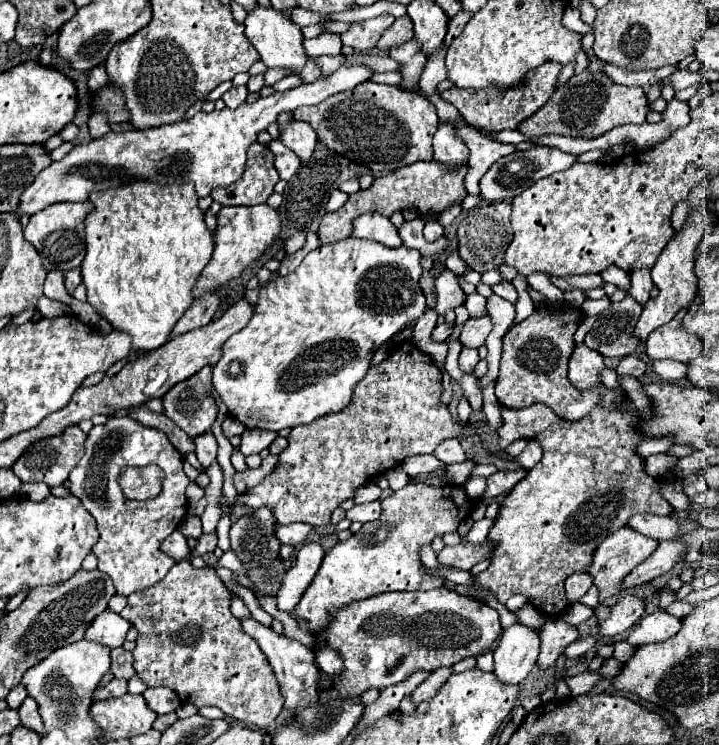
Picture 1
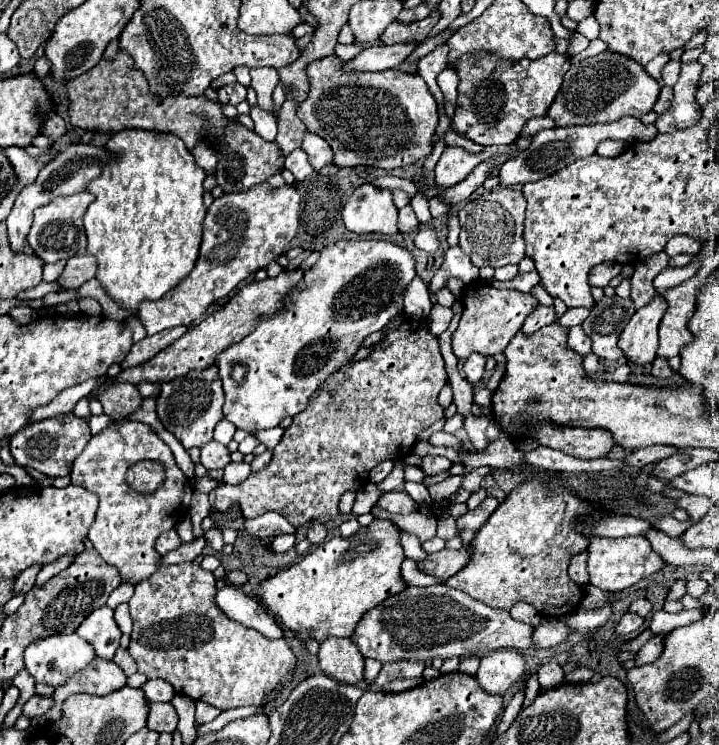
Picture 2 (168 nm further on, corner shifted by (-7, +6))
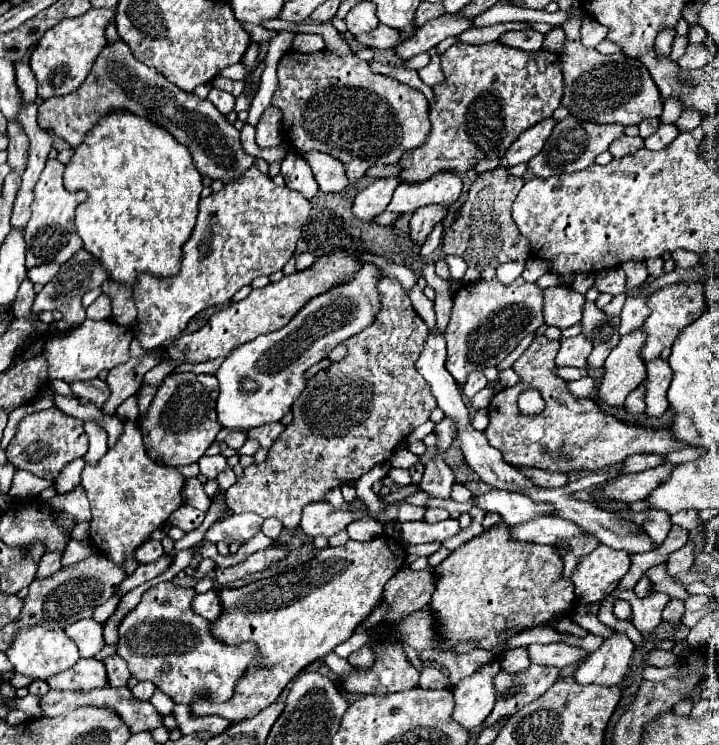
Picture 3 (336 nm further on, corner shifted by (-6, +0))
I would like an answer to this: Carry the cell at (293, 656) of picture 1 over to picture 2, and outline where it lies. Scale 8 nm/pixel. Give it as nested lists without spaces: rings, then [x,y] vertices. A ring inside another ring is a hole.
[[[227,585],[225,589],[219,589],[215,601],[225,611],[227,617],[239,621],[245,627],[257,629],[267,639],[283,639],[285,637],[285,631],[277,625],[277,621],[271,615],[267,615],[263,605],[257,603],[255,599],[251,599],[249,595],[245,595],[239,587]]]

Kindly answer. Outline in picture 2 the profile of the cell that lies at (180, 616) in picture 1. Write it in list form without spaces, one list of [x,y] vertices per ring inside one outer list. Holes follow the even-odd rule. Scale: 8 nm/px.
[[[179,563],[179,565],[165,565],[163,569],[159,569],[159,573],[155,573],[155,577],[147,577],[147,581],[141,581],[139,585],[135,585],[135,595],[131,597],[129,601],[129,609],[131,609],[131,619],[133,619],[133,633],[131,633],[131,645],[129,645],[129,653],[131,657],[135,659],[137,667],[139,667],[139,673],[147,675],[147,679],[165,679],[169,681],[175,691],[179,695],[187,695],[191,697],[193,701],[207,701],[209,705],[215,705],[219,709],[233,709],[233,707],[245,707],[245,705],[255,705],[255,707],[261,707],[265,709],[271,701],[275,701],[283,691],[289,689],[291,685],[291,677],[293,677],[293,671],[295,671],[295,665],[297,665],[297,659],[293,655],[293,651],[287,647],[285,639],[279,639],[279,641],[267,641],[259,631],[255,629],[247,629],[243,627],[239,621],[233,621],[229,619],[225,613],[221,613],[219,605],[215,603],[215,595],[217,595],[217,587],[215,587],[217,579],[211,571],[205,571],[201,565],[197,563]],[[147,633],[153,633],[153,637],[147,637]],[[273,691],[279,691],[279,695],[271,697]]]

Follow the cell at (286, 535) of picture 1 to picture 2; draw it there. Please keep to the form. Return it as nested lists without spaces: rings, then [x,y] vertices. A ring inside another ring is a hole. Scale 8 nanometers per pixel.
[[[265,513],[263,517],[247,519],[245,529],[255,537],[277,537],[283,533],[295,533],[297,529],[279,513]]]

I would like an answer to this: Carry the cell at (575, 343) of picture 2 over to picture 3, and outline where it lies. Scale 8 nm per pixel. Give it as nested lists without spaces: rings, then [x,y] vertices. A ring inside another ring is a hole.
[[[584,335],[562,339],[560,349],[556,353],[556,365],[558,367],[576,367],[576,369],[586,369],[586,359],[592,351],[592,341]]]

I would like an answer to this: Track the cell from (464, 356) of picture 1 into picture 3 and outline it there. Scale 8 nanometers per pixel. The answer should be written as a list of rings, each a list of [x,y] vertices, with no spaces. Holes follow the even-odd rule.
[[[472,371],[470,375],[468,375],[468,381],[464,383],[464,387],[462,387],[462,395],[464,397],[474,397],[480,389],[484,389],[488,385],[488,381],[486,381],[486,377],[482,375],[482,371]]]

